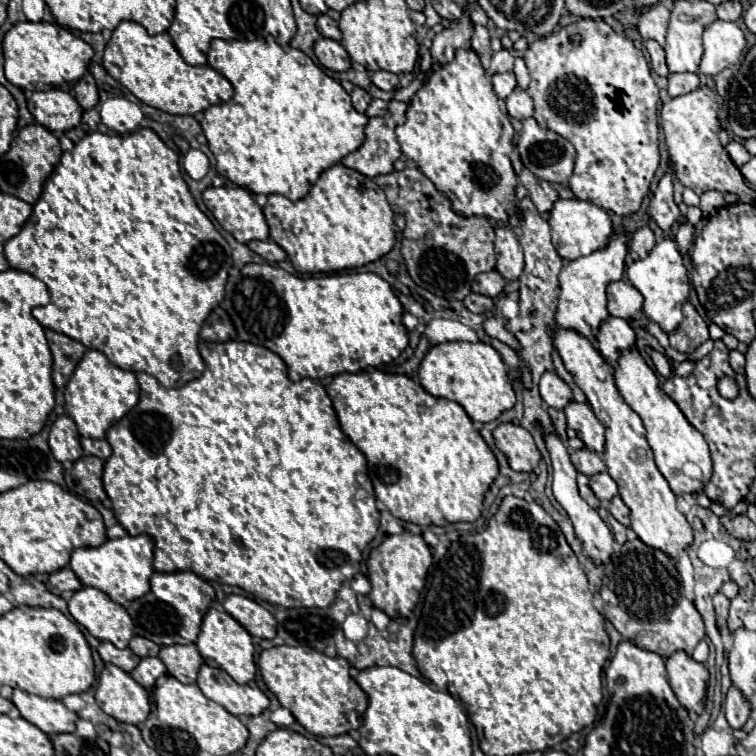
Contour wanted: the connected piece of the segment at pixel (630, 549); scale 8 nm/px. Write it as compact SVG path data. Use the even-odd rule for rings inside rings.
M640 538L626 540L604 566L604 582L600 588L602 614L608 618L624 640L640 648L652 650L664 658L676 650L692 654L694 646L704 638L704 622L694 602L684 596L682 578L674 560L662 550L646 546Z

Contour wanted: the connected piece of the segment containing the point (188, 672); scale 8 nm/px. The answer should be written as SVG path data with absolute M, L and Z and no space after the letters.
M174 644L174 646L162 646L158 658L166 664L168 674L178 678L184 684L196 682L198 668L204 662L196 644Z

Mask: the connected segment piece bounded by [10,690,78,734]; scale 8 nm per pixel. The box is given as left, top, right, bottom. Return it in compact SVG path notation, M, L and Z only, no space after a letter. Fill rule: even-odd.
M14 690L12 704L20 710L22 718L38 726L46 734L74 732L78 714L68 710L60 700L46 700L24 690Z

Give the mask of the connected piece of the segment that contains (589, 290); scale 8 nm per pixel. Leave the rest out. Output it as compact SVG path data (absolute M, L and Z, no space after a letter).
M614 232L610 242L602 250L594 250L588 256L566 260L562 266L562 274L558 274L560 282L560 294L558 294L558 306L556 306L556 324L562 328L572 328L580 332L582 336L596 342L598 326L608 318L606 310L606 286L610 282L622 280L624 276L624 258L628 254L628 236L626 232Z

